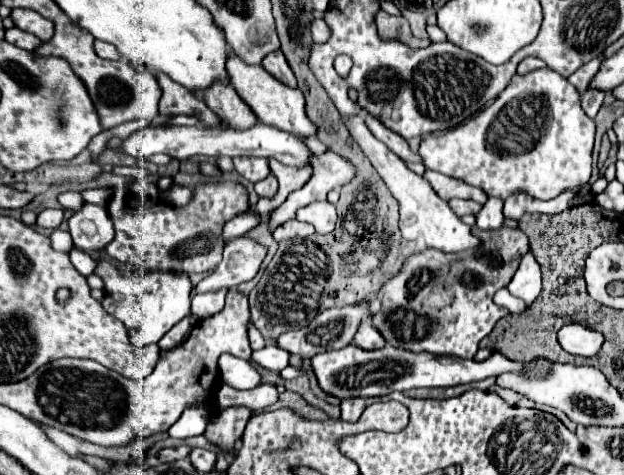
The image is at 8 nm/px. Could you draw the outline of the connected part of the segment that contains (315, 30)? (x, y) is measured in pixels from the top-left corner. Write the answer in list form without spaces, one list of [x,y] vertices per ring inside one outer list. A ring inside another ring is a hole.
[[[316,19],[310,23],[310,35],[314,41],[326,41],[326,37],[330,37],[330,29],[326,29],[324,21],[322,19]]]

